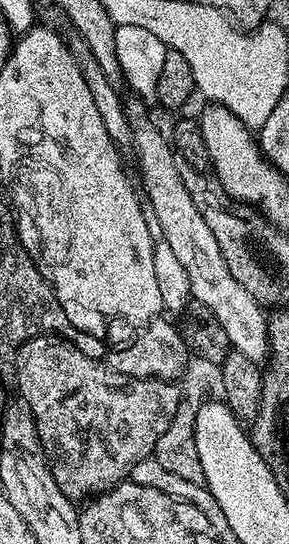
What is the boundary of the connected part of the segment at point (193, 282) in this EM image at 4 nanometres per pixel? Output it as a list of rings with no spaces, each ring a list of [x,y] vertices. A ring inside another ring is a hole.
[[[130,97],[130,100],[127,98],[124,104],[126,116],[132,125],[132,137],[134,138],[132,151],[133,154],[138,154],[138,169],[142,173],[143,188],[141,187],[141,190],[144,192],[145,202],[149,210],[156,213],[156,221],[160,221],[160,229],[164,229],[164,237],[168,241],[168,246],[172,248],[173,255],[179,259],[180,266],[188,272],[193,302],[203,303],[208,309],[212,309],[212,317],[216,317],[216,321],[220,321],[220,326],[224,328],[224,333],[228,333],[228,341],[233,350],[244,353],[248,361],[259,365],[265,364],[270,354],[267,312],[254,300],[252,293],[248,293],[248,289],[244,289],[244,285],[240,285],[240,281],[232,277],[232,269],[228,269],[228,261],[224,261],[224,253],[220,253],[220,244],[216,241],[216,236],[212,233],[212,229],[208,229],[208,221],[200,217],[200,209],[196,209],[196,201],[192,201],[183,179],[180,178],[180,169],[176,169],[178,156],[171,140],[167,136],[165,139],[161,129],[150,120],[150,115],[146,112],[147,104],[137,97]]]

